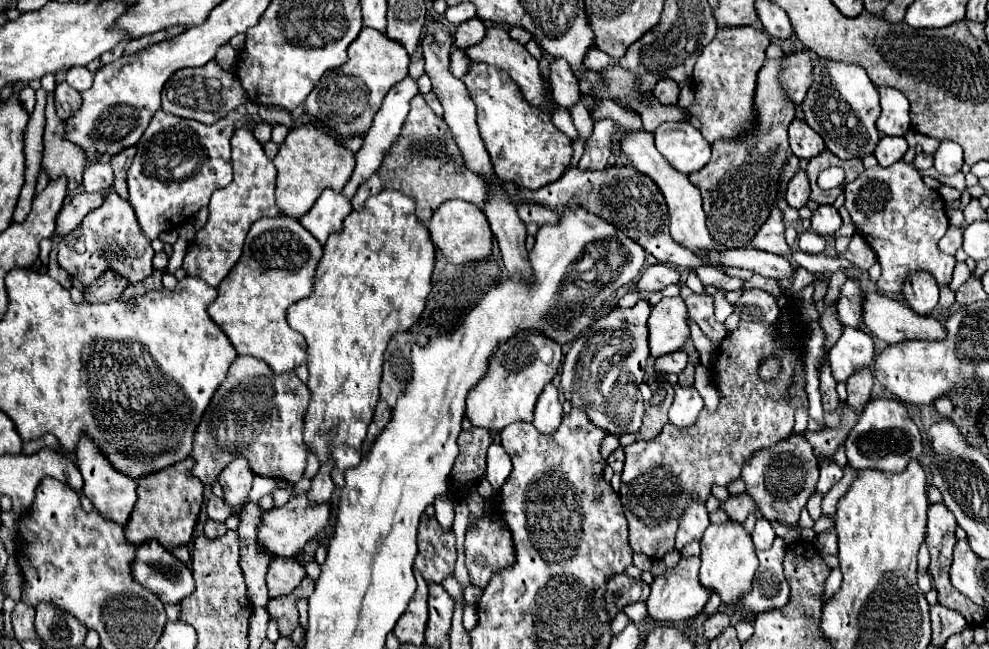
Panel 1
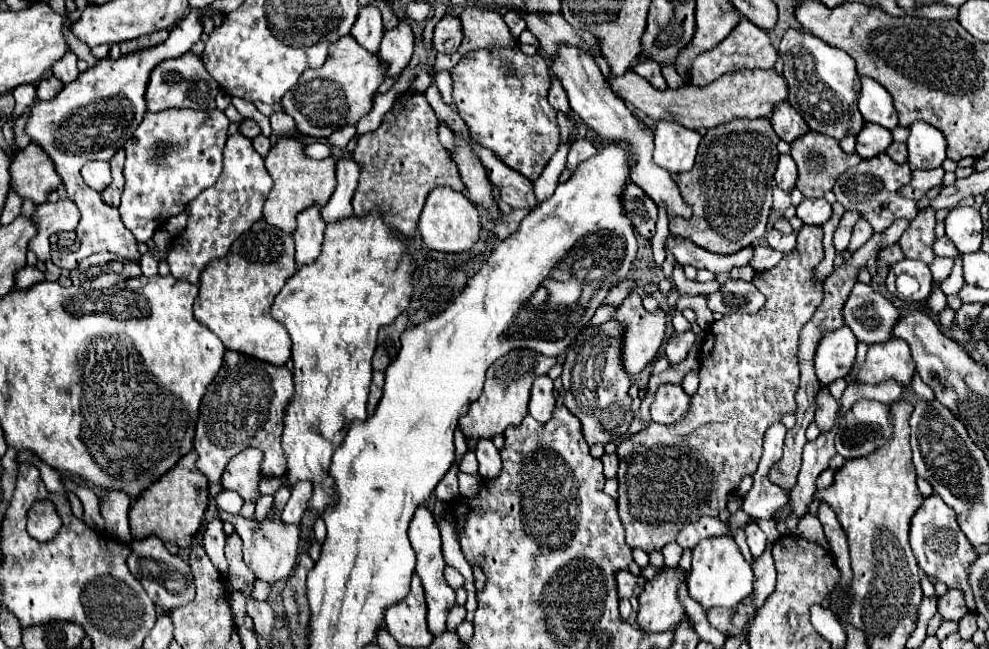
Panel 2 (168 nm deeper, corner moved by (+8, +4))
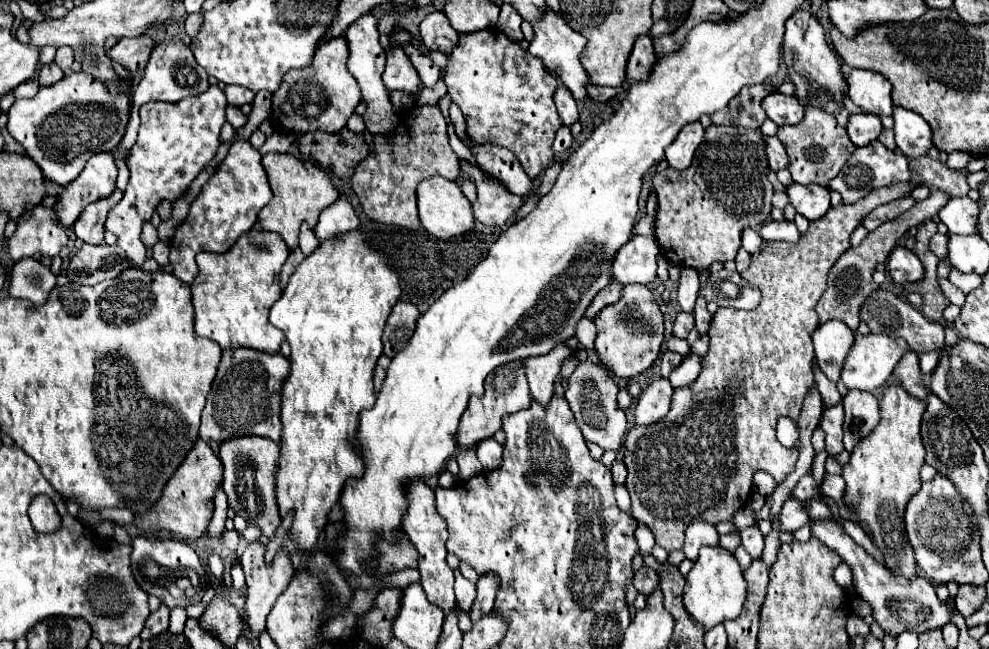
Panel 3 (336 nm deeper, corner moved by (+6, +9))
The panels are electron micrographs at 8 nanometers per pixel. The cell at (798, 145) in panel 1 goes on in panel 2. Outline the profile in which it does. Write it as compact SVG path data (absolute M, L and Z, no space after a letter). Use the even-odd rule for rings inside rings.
M787 100L777 104L777 108L773 108L769 122L773 124L775 134L785 142L793 142L795 138L809 132L809 126L805 124L805 120L801 120L801 116L797 116L797 110Z

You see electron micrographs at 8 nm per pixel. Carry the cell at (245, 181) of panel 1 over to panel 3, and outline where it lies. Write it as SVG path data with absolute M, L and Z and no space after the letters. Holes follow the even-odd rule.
M243 139L231 143L227 157L217 165L215 175L203 185L201 193L191 203L187 219L177 227L169 241L173 275L185 283L193 283L197 277L195 255L201 251L225 253L241 233L249 231L257 223L259 211L271 201L273 193L261 165L261 153Z

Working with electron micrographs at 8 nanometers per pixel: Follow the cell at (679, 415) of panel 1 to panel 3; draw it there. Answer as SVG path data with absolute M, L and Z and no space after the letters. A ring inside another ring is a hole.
M655 379L639 397L639 403L635 407L635 423L637 425L649 425L659 419L663 419L671 405L673 387L669 379Z

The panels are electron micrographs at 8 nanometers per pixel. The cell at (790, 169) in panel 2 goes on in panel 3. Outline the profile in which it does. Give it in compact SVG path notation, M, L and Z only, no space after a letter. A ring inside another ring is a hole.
M765 137L767 139L767 157L769 157L769 169L771 171L781 171L789 167L789 157L787 151L783 147L783 143L779 143L777 137Z

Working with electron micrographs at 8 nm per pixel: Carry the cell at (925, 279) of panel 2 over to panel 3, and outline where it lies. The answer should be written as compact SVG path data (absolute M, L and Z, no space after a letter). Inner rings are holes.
M897 247L889 255L887 273L895 283L899 283L899 279L909 281L909 283L919 283L925 275L925 267L919 261L919 257L913 255L913 251L909 251L905 247Z

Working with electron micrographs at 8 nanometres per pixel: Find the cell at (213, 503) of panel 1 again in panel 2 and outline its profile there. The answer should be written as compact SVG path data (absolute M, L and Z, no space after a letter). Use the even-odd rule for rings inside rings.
M219 512L219 518L235 526L235 532L243 540L243 562L249 566L249 570L255 574L257 580L263 580L269 586L273 586L277 580L291 576L295 560L297 560L297 546L299 546L299 526L297 524L285 524L281 522L279 516L275 516L275 520L265 520L259 528L253 518L245 520L239 514L233 516L227 512Z

